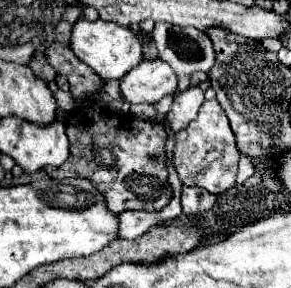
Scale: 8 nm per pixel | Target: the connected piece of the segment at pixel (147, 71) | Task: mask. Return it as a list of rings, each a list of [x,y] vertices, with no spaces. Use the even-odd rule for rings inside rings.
[[[160,58],[134,66],[122,80],[122,96],[130,104],[154,104],[164,96],[174,96],[178,86],[176,72]]]

